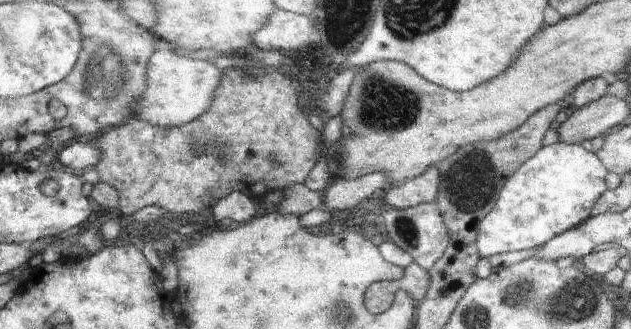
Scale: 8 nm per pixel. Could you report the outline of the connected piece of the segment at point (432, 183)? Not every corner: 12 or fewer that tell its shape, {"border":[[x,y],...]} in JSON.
{"border":[[437,164],[416,179],[386,187],[384,200],[396,209],[434,201],[441,188]]}

